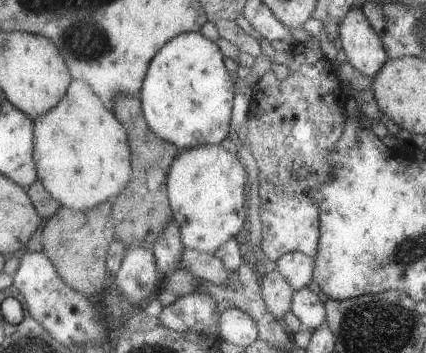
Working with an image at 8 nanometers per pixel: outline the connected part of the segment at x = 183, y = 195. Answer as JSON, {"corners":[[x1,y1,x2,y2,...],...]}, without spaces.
{"corners":[[221,144,179,151,167,174,167,197,184,248,214,254,226,241,236,238,248,219,245,201,249,180,241,156,226,151]]}

